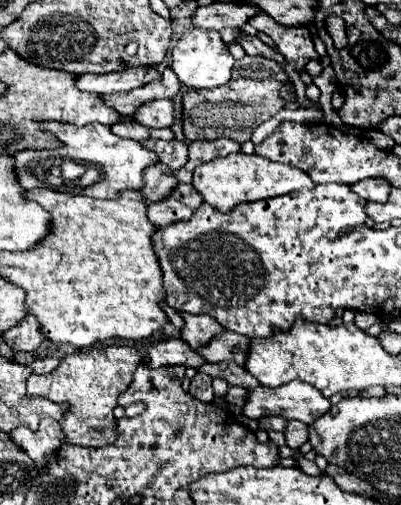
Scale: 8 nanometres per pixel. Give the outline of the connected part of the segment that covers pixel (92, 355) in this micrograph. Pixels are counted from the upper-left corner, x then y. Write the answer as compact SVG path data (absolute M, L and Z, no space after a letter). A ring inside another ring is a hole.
M100 346L86 352L78 352L66 356L62 364L50 374L32 374L28 378L28 396L42 396L52 402L68 404L62 420L58 422L64 432L66 444L86 446L86 448L100 448L114 444L118 430L114 408L118 406L118 396L130 386L132 374L142 362L142 354L130 346Z

